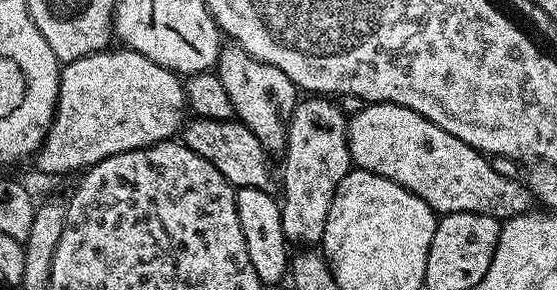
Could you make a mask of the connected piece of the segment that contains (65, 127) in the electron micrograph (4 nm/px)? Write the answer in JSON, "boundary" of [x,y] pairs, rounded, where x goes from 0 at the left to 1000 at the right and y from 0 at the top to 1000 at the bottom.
{"boundary":[[[203,162],[194,176],[144,197],[110,238],[102,393],[95,403],[81,490],[63,531],[66,583],[74,597],[131,597],[136,583],[151,590],[199,534],[316,476],[327,455],[334,403],[332,297],[327,269],[311,241],[294,238],[285,217],[230,162]]]}

